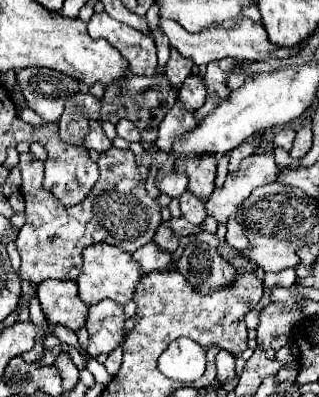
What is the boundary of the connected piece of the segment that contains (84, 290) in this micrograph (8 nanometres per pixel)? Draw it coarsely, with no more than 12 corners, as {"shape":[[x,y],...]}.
{"shape":[[107,243],[83,251],[79,297],[133,299],[141,269]]}

